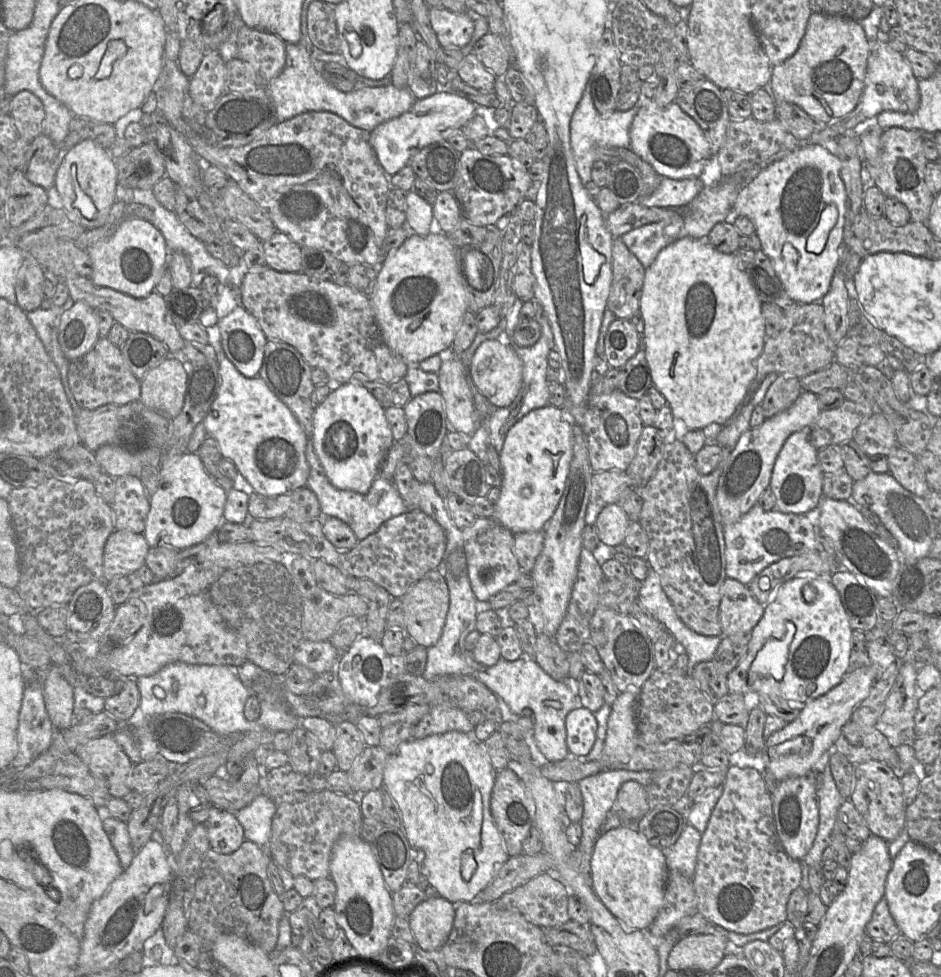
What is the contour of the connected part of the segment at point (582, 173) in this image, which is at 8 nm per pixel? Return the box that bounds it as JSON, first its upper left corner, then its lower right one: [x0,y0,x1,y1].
[570,79,642,185]

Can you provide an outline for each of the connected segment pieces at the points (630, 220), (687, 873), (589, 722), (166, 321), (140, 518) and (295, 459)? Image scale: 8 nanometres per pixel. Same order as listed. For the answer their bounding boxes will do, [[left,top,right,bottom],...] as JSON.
[[605,203,686,238],[662,824,702,878],[566,705,597,756],[57,276,186,353],[110,475,150,532],[202,326,309,497]]

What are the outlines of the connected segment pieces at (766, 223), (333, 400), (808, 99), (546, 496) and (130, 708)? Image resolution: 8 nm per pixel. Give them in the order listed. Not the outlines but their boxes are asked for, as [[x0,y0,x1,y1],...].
[[732,145,847,303],[312,382,393,494],[771,13,870,122],[493,403,572,534],[104,679,140,722]]

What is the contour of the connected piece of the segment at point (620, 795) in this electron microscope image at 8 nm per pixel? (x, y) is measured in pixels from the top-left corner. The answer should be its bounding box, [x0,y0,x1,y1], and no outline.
[616,781,649,821]

